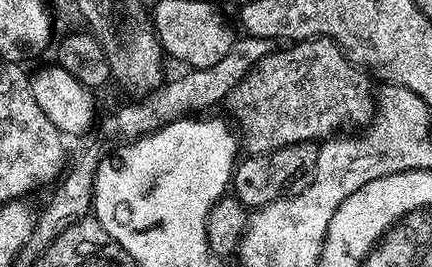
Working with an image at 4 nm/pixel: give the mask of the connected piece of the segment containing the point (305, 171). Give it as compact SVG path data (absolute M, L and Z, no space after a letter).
M300 142L270 154L242 157L233 172L232 193L247 208L260 208L277 198L291 198L312 184L317 171L317 152L314 143Z

